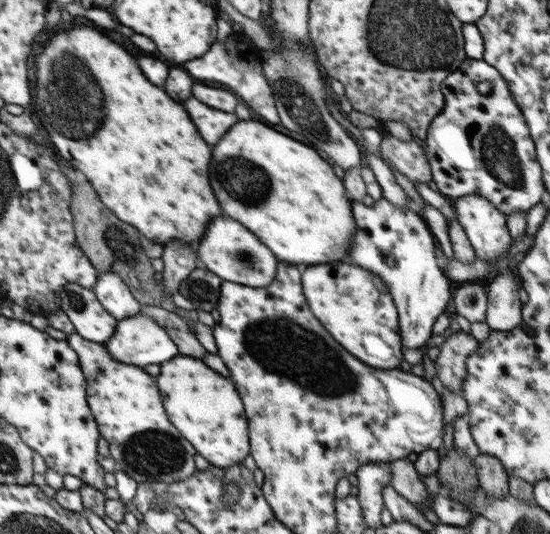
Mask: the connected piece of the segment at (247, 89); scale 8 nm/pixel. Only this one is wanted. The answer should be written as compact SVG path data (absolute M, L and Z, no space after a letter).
M243 33L231 34L231 37L225 43L213 43L211 49L189 63L183 63L185 71L201 81L221 81L221 85L229 85L229 89L239 95L257 115L261 115L269 123L277 123L279 115L275 109L275 99L273 91L267 83L267 78L263 75L262 53L263 50L257 48L250 42Z

